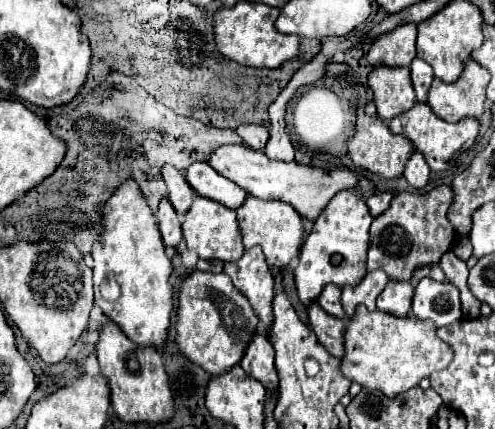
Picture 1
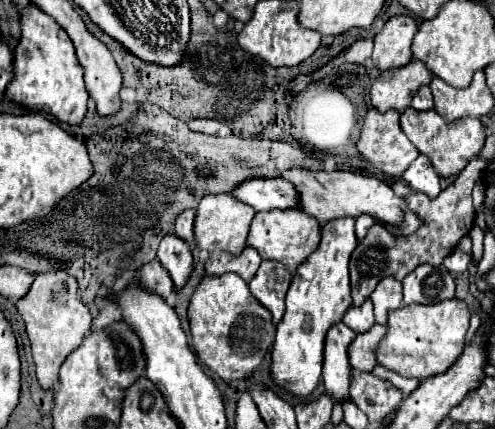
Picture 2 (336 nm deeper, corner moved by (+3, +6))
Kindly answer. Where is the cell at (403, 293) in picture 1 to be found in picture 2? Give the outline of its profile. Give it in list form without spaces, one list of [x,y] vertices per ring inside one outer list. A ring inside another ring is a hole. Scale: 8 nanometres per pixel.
[[[383,278],[377,288],[371,294],[371,302],[375,306],[375,322],[387,324],[387,314],[391,310],[401,308],[403,294],[401,294],[401,282],[395,278]]]

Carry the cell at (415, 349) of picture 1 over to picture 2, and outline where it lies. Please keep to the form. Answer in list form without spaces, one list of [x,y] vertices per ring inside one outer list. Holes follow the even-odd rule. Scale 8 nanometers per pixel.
[[[451,298],[431,306],[403,306],[389,312],[389,332],[377,348],[377,362],[389,370],[395,370],[403,376],[413,376],[425,380],[435,374],[443,374],[465,348],[465,334],[469,330],[471,310],[459,300]]]

